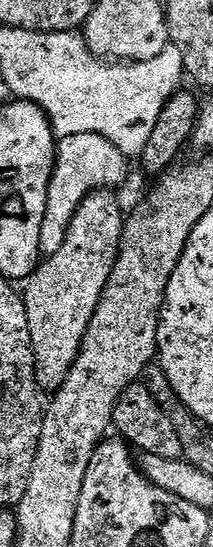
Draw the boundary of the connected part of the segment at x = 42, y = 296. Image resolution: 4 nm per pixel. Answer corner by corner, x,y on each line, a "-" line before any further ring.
109,189
91,192
83,201
83,205
79,205
75,217
71,217
71,225
67,229
67,241
63,241
59,253
42,258
37,270
24,284
26,287
25,291
23,287
23,298
37,366
37,386
42,392
56,393
63,385
71,365
77,359
83,337
91,325
91,317
103,297
103,289
111,277
111,269
115,269
127,215
124,210
121,212
121,203
113,195
116,194

